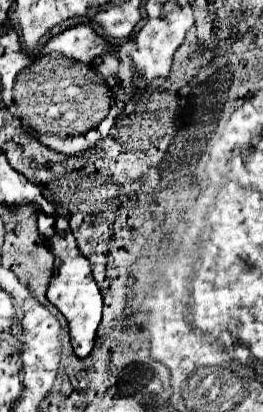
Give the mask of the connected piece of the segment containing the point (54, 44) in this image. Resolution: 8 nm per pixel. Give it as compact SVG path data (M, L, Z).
M82 24L82 26L68 28L68 30L60 32L58 36L52 36L42 52L52 54L53 51L74 62L91 64L96 56L106 52L106 42L98 34L94 34L94 30L90 26Z

